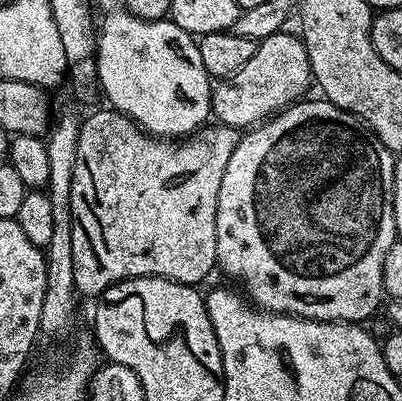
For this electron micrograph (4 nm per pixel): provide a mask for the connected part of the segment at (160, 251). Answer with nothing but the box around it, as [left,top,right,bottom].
[71,111,242,298]

